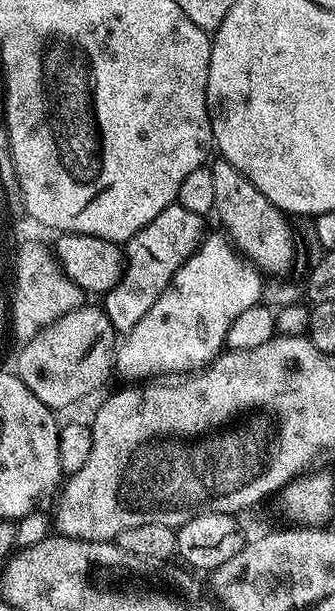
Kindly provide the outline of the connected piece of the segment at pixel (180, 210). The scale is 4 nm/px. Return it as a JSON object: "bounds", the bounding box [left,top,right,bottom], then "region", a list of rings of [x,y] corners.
{"bounds":[104,204,204,332],"region":[[[177,204],[164,208],[156,220],[144,224],[136,236],[132,236],[129,242],[125,243],[124,253],[126,255],[126,271],[122,279],[116,284],[114,290],[109,290],[104,296],[104,309],[111,324],[118,332],[129,332],[160,300],[164,288],[180,272],[184,263],[197,252],[202,245],[204,231],[202,231],[203,215],[196,212],[188,212],[188,208]]]}

